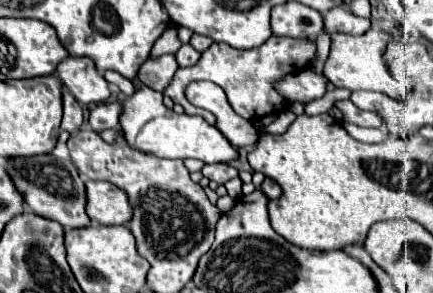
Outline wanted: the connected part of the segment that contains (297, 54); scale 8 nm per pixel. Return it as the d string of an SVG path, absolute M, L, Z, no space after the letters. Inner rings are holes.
M269 37L263 45L257 49L235 49L223 43L213 43L207 51L201 53L201 59L197 65L189 69L177 69L171 85L165 89L165 95L169 95L175 103L183 105L185 113L189 115L201 115L207 123L215 125L215 117L211 117L209 111L193 107L185 97L185 87L193 81L213 81L219 85L235 109L237 115L245 117L247 121L261 119L265 115L281 113L289 107L289 101L277 93L275 83L291 73L299 73L303 69L313 67L317 61L317 43L313 39L289 39L289 37Z

